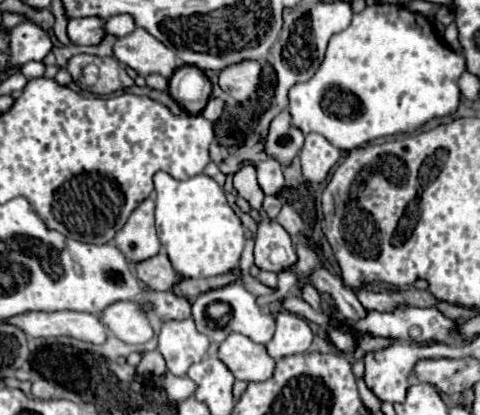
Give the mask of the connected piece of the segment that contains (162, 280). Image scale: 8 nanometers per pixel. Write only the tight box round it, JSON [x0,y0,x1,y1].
[136,250,184,290]

